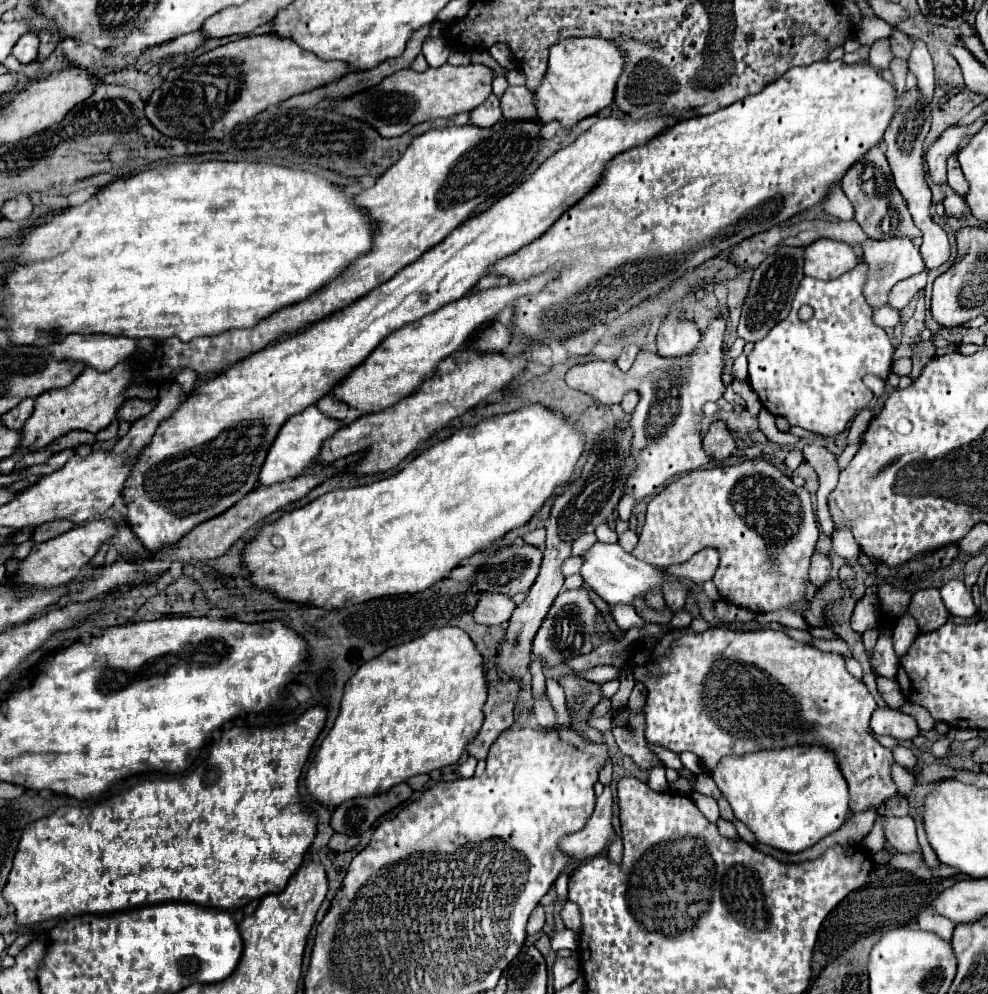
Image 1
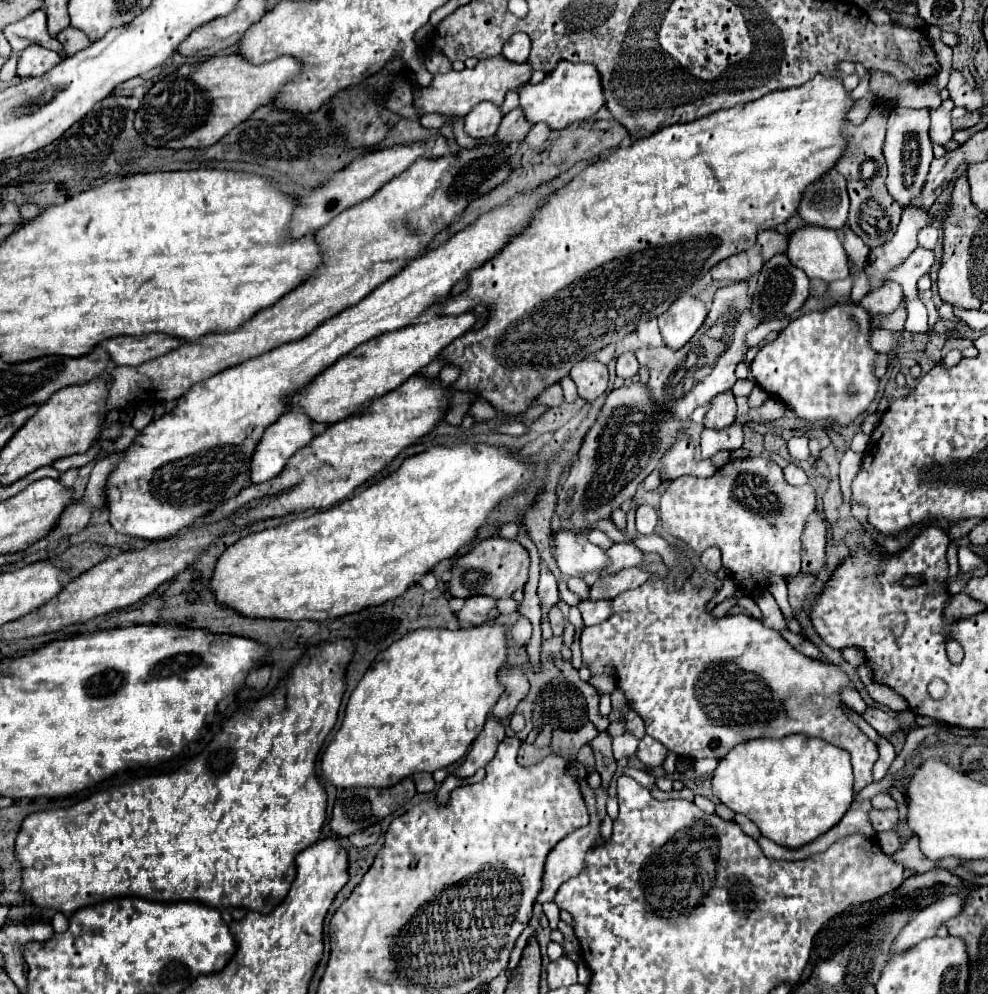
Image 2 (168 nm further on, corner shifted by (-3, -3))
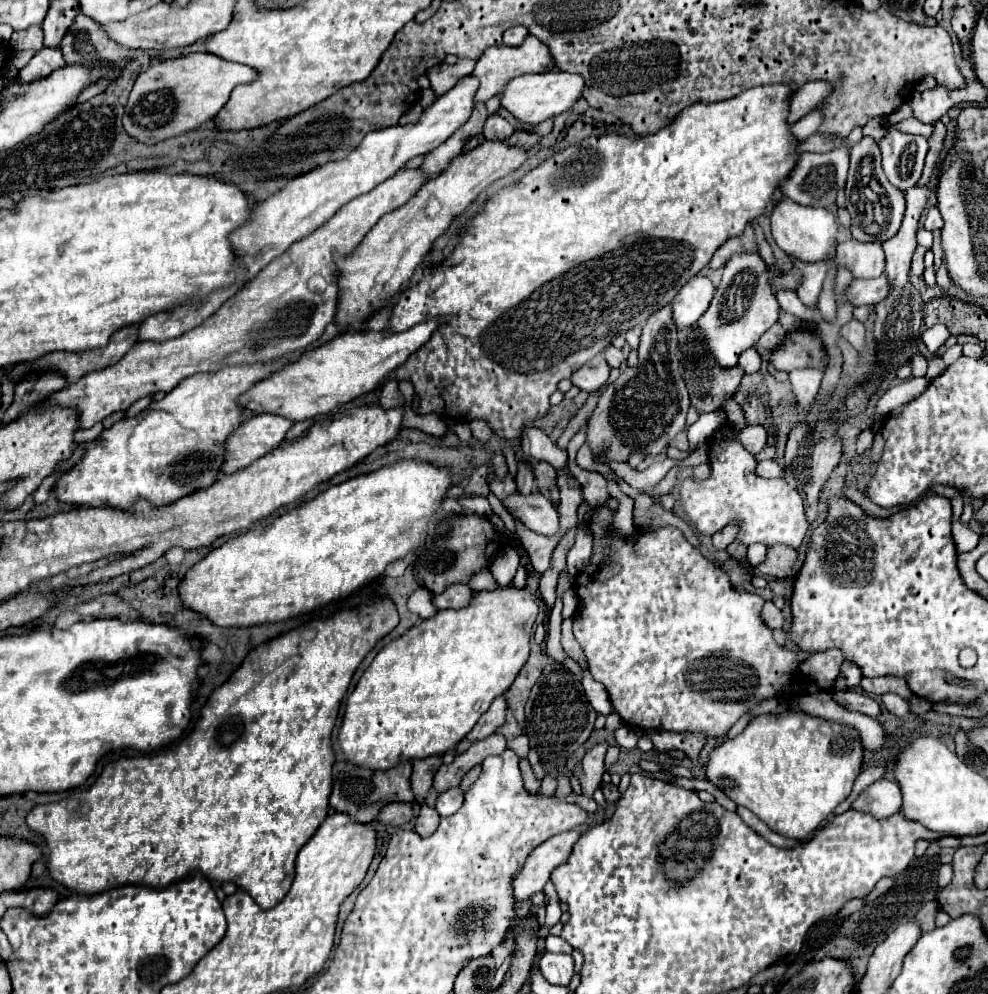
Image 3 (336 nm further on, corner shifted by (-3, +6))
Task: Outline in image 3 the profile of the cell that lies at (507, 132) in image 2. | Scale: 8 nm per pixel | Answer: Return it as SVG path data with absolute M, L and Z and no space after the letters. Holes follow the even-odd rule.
M492 114L492 118L488 118L488 122L486 122L486 126L484 126L484 138L486 140L506 140L508 136L512 136L516 130L514 130L514 126L508 122L508 120L504 120L502 116L498 116L498 114Z

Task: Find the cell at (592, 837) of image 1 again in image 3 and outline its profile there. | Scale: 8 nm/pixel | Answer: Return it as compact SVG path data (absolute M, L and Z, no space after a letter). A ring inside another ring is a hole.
M570 830L558 834L556 838L548 838L544 846L538 846L532 852L532 858L528 858L528 862L524 864L524 870L520 870L520 874L516 876L514 882L516 900L530 900L534 894L542 892L544 884L550 880L552 870L568 860L578 838L580 834L576 830Z

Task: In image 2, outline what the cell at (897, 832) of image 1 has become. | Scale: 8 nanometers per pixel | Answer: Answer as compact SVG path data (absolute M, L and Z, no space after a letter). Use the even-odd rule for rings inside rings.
M870 809L868 811L868 819L872 823L872 827L882 833L882 831L888 831L888 829L896 829L896 823L898 823L898 811L896 809Z

